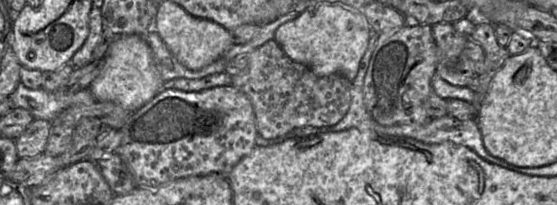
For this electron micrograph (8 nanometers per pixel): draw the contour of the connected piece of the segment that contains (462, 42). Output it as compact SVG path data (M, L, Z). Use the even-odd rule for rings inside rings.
M447 22L432 25L431 31L439 55L435 73L451 85L467 86L475 75L471 61L464 54L467 37Z

